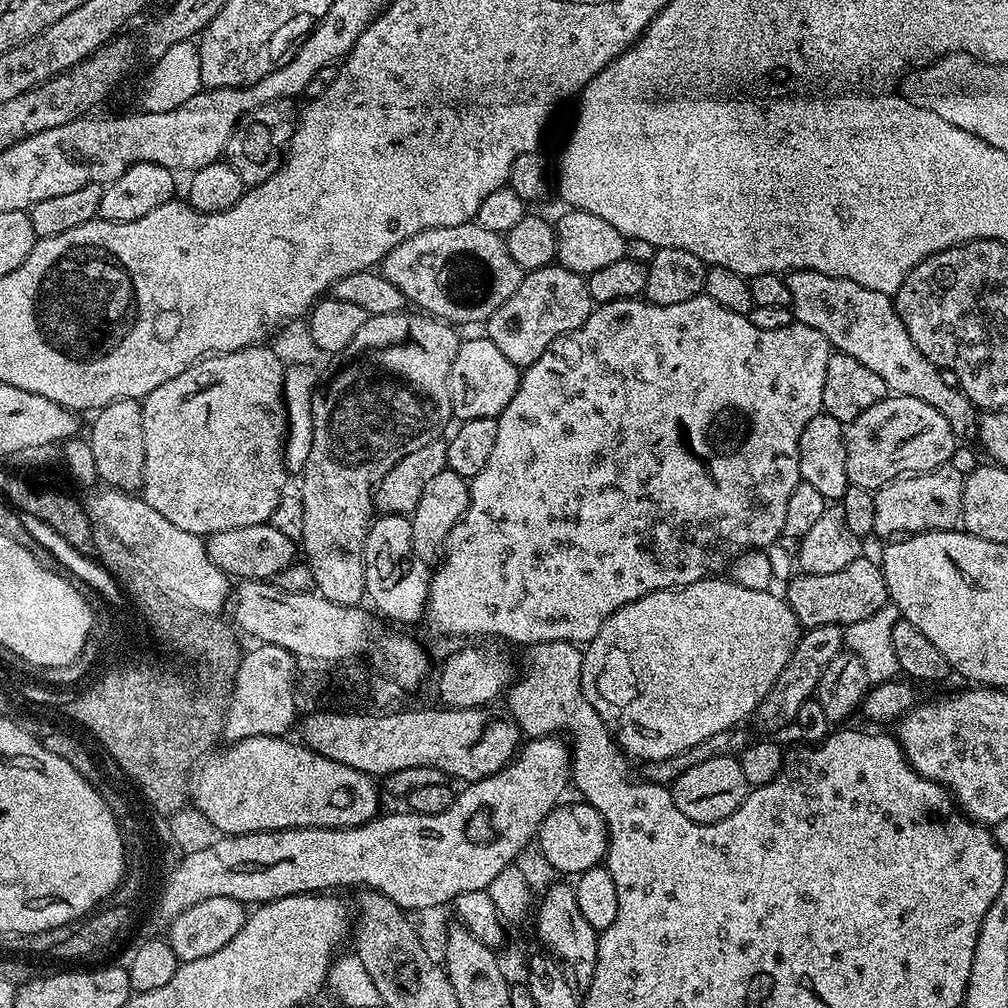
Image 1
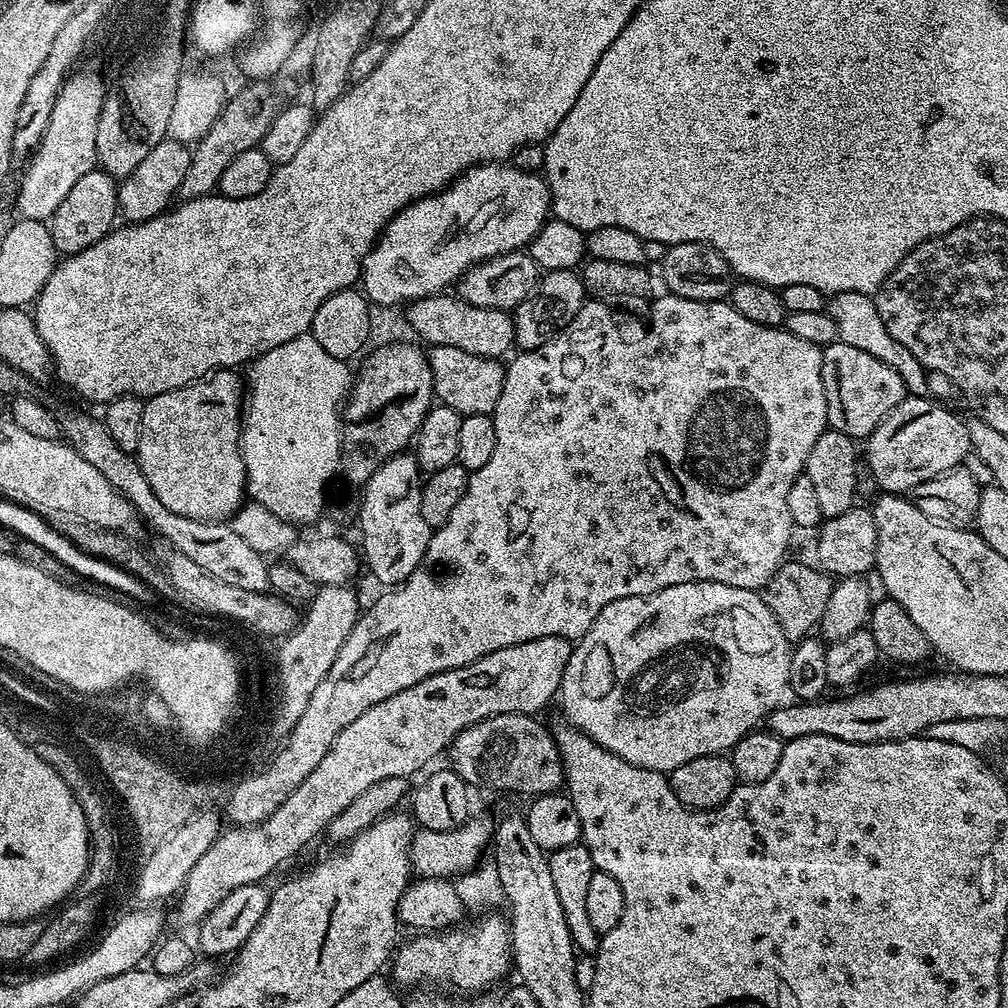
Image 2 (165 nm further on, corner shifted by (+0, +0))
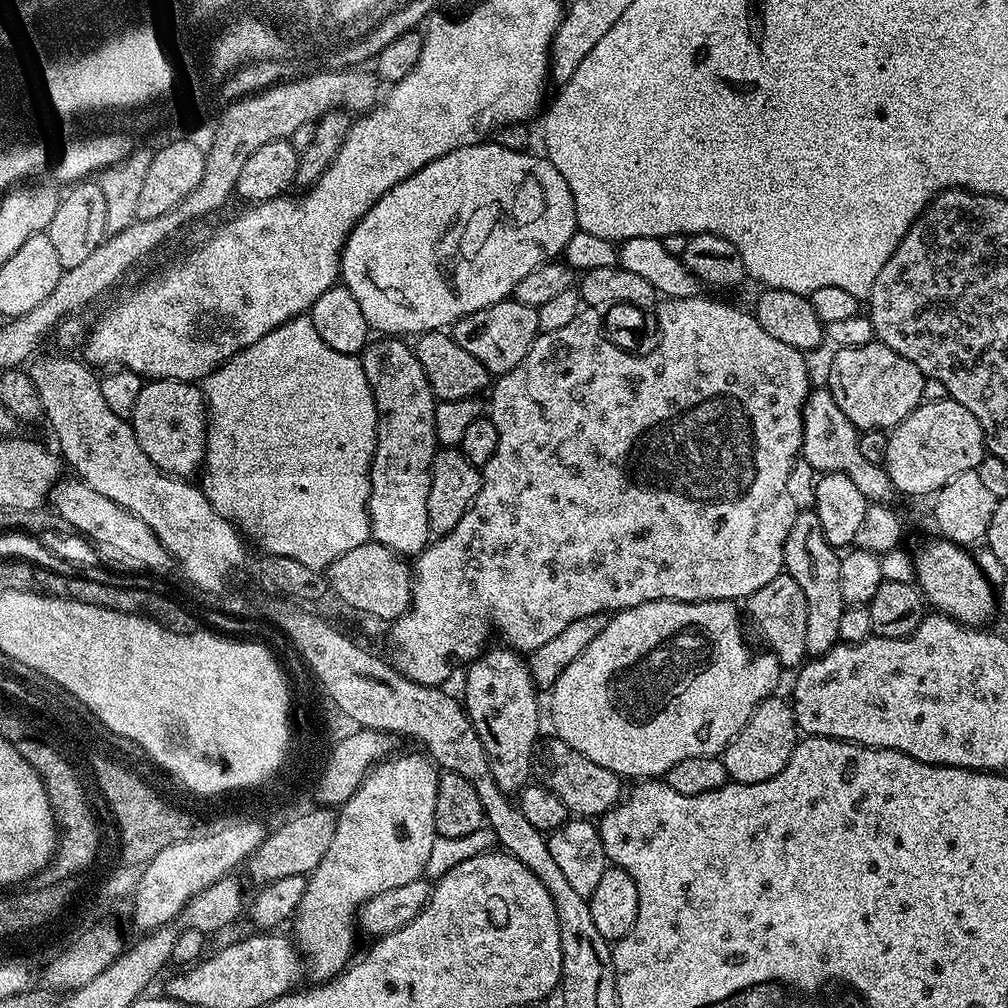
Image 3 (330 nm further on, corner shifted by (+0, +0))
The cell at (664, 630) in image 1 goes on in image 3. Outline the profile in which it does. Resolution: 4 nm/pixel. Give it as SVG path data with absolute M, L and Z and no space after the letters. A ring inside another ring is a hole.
M655 600L654 602L642 602L633 608L620 609L619 612L609 619L606 630L602 630L602 634L598 634L598 638L594 638L594 642L590 642L590 646L586 646L586 650L582 650L582 654L578 654L578 658L574 658L574 662L570 662L570 666L566 666L566 670L562 670L562 674L556 680L556 683L552 685L550 695L552 695L552 724L556 727L555 735L559 739L565 740L574 750L578 750L578 754L586 754L586 758L590 758L590 762L594 762L622 778L628 778L628 776L636 776L635 778L664 778L667 777L670 766L682 762L682 758L720 756L724 749L728 747L728 743L742 730L742 726L746 726L746 722L752 717L756 707L777 691L776 683L780 680L780 672L782 673L780 659L777 656L773 656L771 651L751 652L748 649L748 644L744 641L744 632L740 629L740 612L736 608L739 607L730 600L695 600L689 604L686 602L674 602L673 600Z

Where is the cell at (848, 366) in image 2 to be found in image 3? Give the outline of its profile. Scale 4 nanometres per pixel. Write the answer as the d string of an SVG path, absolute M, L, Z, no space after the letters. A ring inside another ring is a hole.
M873 342L866 346L836 348L828 364L829 394L838 404L838 410L846 414L861 433L876 429L897 428L909 414L924 400L926 377L910 358L902 358L890 346Z

